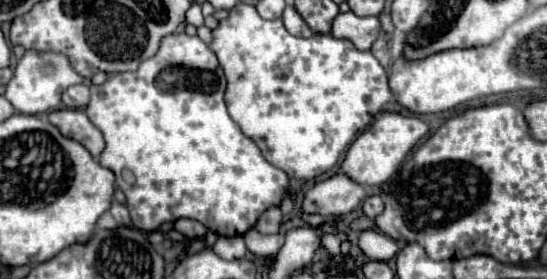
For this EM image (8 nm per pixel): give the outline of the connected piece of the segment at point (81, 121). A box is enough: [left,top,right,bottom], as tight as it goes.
[49,110,105,158]

